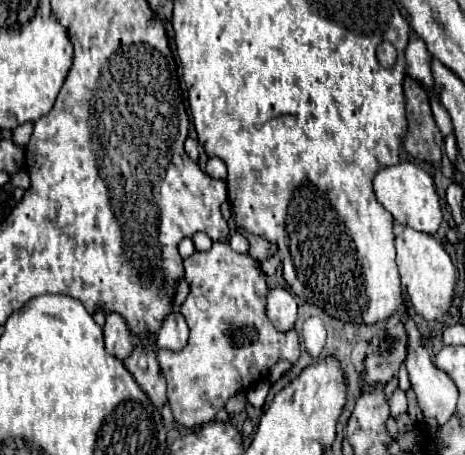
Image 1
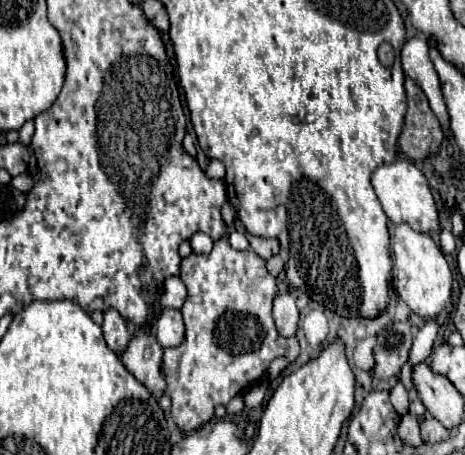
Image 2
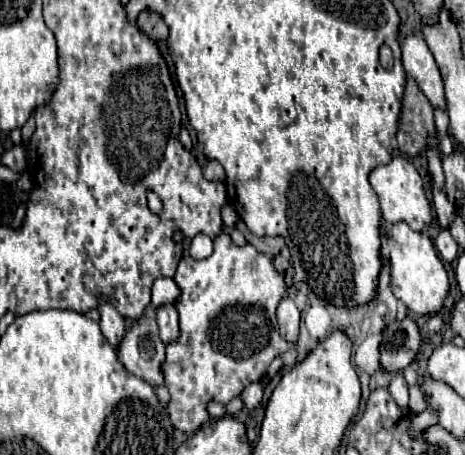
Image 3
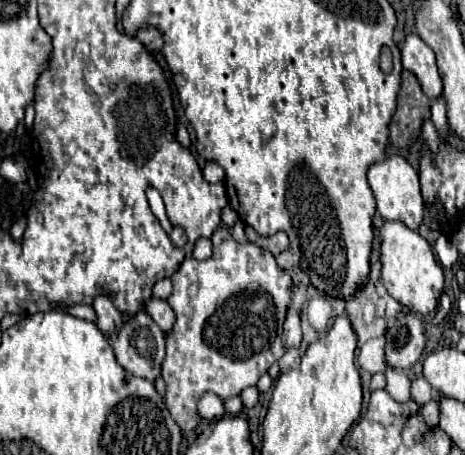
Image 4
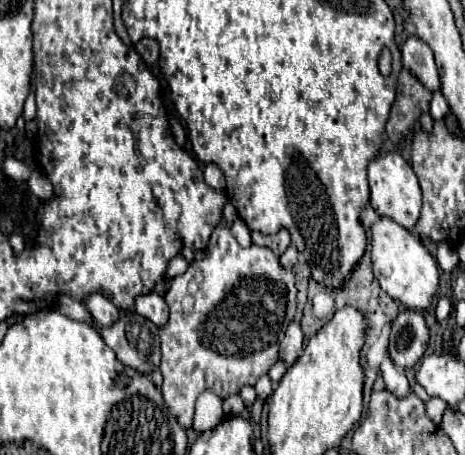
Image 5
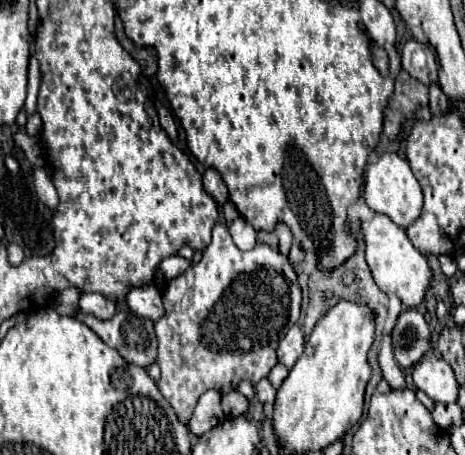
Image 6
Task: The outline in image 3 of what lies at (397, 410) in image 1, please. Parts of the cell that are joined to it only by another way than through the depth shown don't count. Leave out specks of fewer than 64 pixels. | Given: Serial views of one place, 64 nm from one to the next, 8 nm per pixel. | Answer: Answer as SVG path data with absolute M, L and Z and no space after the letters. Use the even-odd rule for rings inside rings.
M396 374L388 386L394 402L400 406L400 408L406 408L408 406L408 384L404 380L402 374Z

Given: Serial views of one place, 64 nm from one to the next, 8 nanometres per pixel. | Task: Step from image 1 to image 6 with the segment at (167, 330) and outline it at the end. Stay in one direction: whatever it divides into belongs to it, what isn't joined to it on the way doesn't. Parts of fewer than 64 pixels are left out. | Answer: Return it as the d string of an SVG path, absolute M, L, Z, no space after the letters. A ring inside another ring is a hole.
M154 284L144 286L144 288L132 288L128 294L128 306L132 312L138 316L144 316L152 322L160 320L164 316L164 306L162 306L162 294Z

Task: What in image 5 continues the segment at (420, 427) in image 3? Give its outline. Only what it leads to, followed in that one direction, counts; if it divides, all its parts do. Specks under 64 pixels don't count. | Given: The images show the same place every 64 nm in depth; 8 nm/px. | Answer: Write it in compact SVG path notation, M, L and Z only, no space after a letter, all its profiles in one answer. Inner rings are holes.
M430 398L430 400L426 402L426 416L428 416L434 424L440 424L442 414L444 414L446 408L448 408L448 404L446 404L444 400L440 400L440 398Z

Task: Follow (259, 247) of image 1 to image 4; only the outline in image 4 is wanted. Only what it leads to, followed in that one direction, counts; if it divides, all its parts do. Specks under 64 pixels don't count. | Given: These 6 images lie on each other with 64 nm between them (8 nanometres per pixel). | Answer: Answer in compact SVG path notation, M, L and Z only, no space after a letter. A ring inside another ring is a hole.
M246 226L244 230L246 230L248 242L252 242L252 244L264 248L264 250L270 250L274 256L278 256L282 250L288 248L288 236L284 236L284 232L278 232L278 234L274 234L274 236L262 238L262 236L258 236L258 234L256 234L252 228L248 228L248 226Z

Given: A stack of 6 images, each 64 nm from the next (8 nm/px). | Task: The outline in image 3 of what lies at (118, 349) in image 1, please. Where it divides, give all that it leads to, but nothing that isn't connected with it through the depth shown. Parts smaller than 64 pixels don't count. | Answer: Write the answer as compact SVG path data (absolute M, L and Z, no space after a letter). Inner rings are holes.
M100 304L100 328L112 348L118 348L126 334L126 320L112 308L112 304Z

